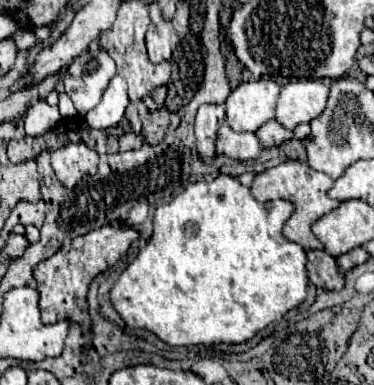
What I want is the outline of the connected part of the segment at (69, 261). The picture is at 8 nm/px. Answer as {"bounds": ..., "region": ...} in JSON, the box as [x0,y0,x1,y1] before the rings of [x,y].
{"bounds":[34,221,138,331],"region":[[[114,221],[114,223],[108,223],[100,229],[94,229],[86,235],[80,235],[80,237],[64,243],[58,253],[54,253],[50,259],[38,263],[34,267],[34,279],[38,281],[38,291],[40,291],[42,321],[64,321],[64,319],[82,321],[84,331],[88,331],[92,321],[88,315],[86,293],[88,293],[92,279],[96,275],[104,273],[108,267],[112,267],[136,239],[138,239],[136,229]]]}

